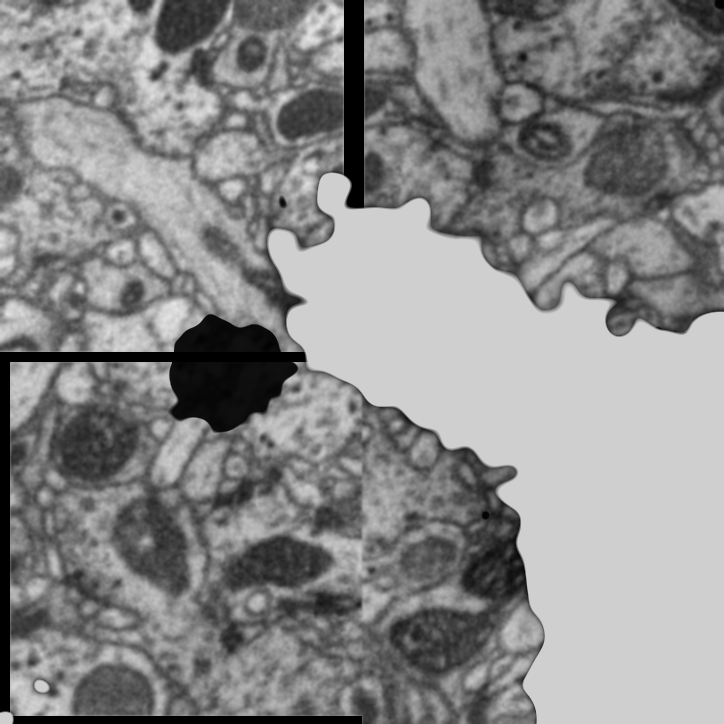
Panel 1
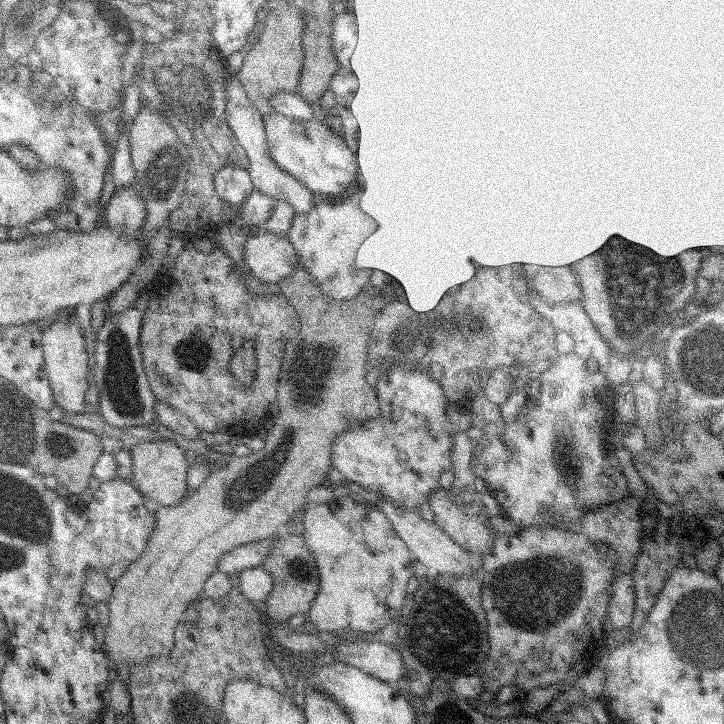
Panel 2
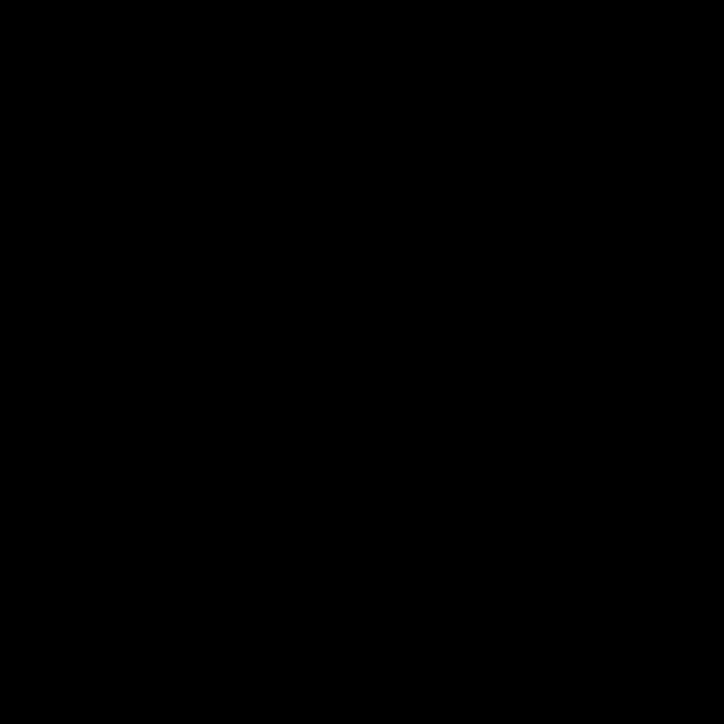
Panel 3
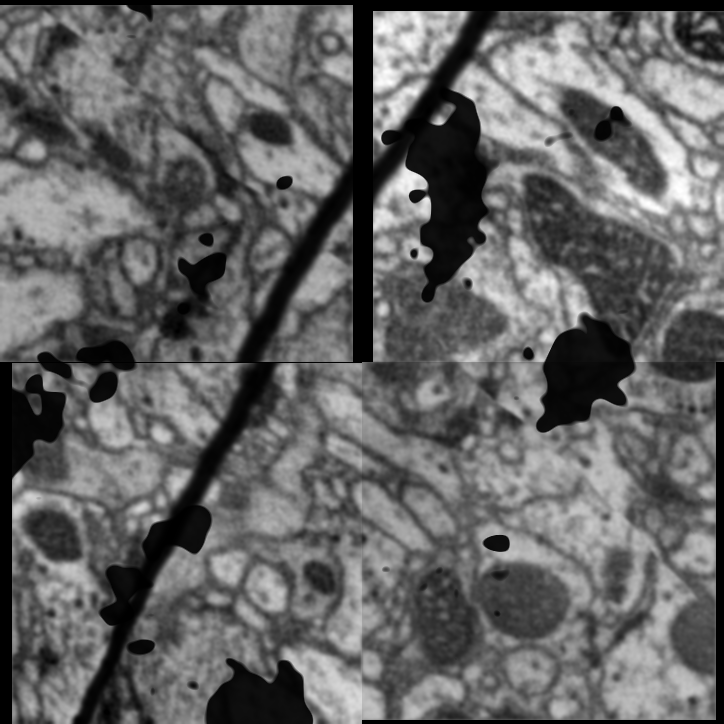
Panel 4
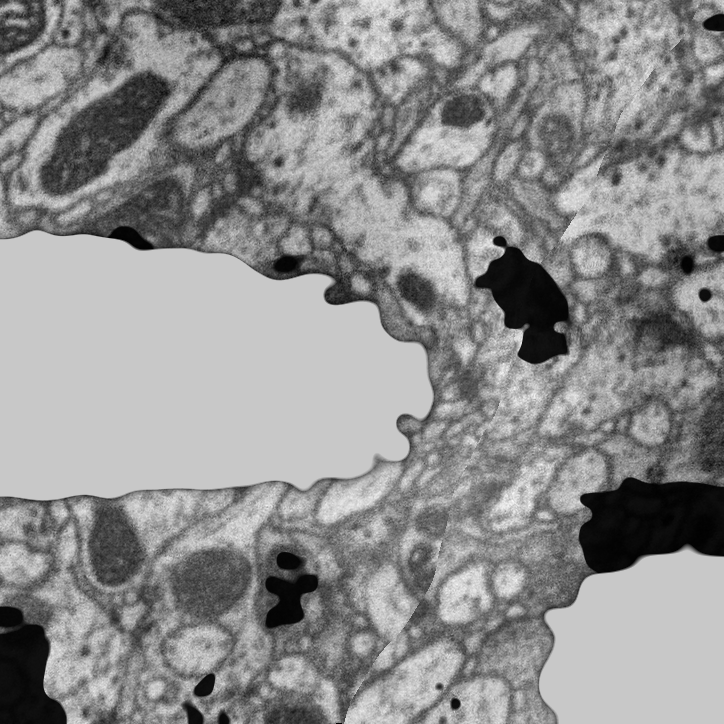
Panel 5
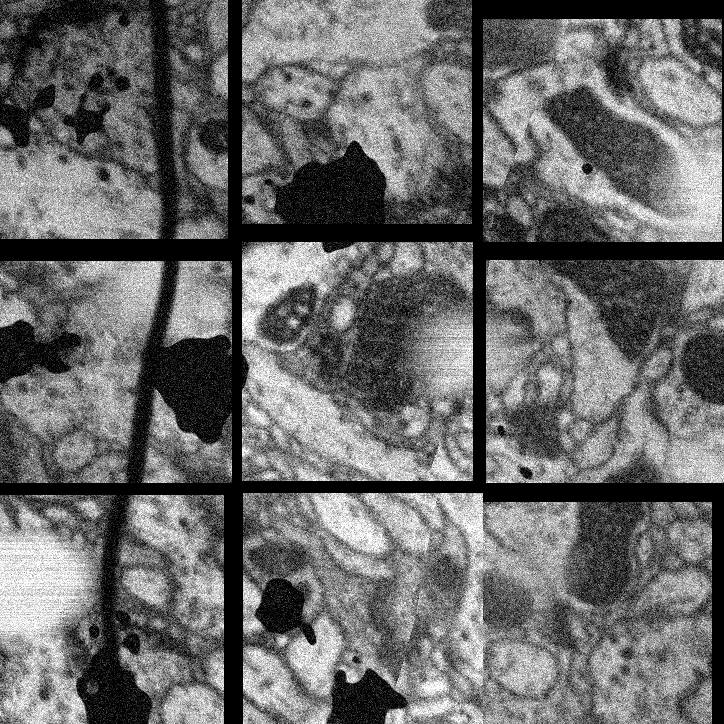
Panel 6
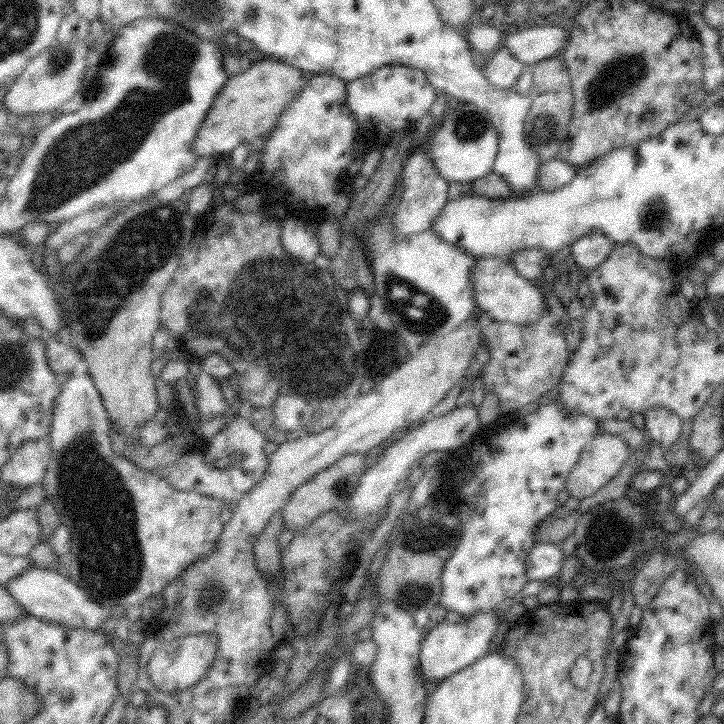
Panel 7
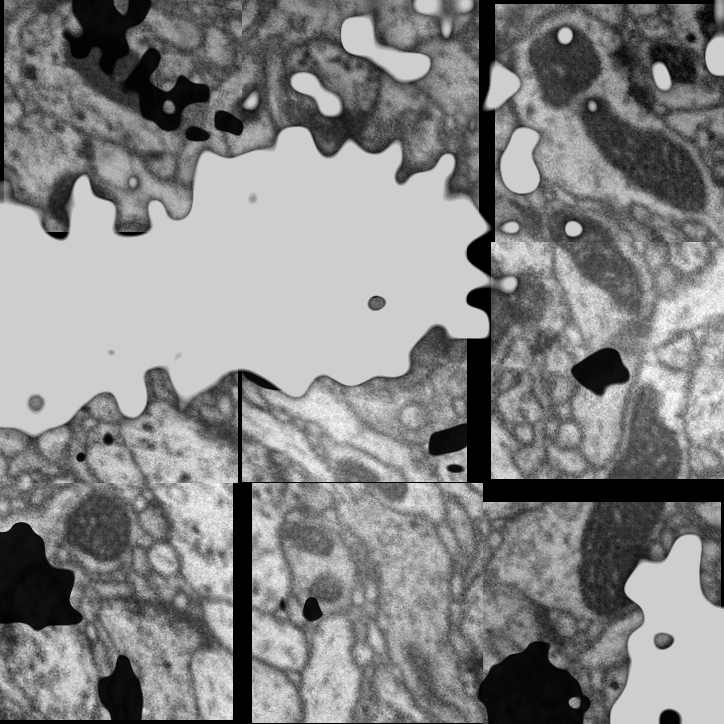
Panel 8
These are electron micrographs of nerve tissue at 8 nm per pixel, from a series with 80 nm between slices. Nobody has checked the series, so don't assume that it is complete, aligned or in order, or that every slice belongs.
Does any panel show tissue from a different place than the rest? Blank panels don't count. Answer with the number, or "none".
none

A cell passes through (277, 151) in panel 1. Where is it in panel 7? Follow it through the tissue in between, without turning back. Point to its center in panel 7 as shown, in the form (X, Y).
(600, 460)

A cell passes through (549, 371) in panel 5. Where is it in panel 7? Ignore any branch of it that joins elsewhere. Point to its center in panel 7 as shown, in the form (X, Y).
(526, 361)

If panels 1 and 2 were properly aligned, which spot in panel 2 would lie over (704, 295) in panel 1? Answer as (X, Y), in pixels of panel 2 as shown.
(319, 21)

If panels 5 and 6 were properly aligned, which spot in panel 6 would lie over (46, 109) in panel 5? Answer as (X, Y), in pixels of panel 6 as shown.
(681, 128)

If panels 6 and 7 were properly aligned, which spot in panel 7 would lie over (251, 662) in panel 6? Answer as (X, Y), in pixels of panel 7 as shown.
(451, 640)

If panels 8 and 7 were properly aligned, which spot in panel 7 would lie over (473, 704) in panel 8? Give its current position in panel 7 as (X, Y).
(260, 705)

